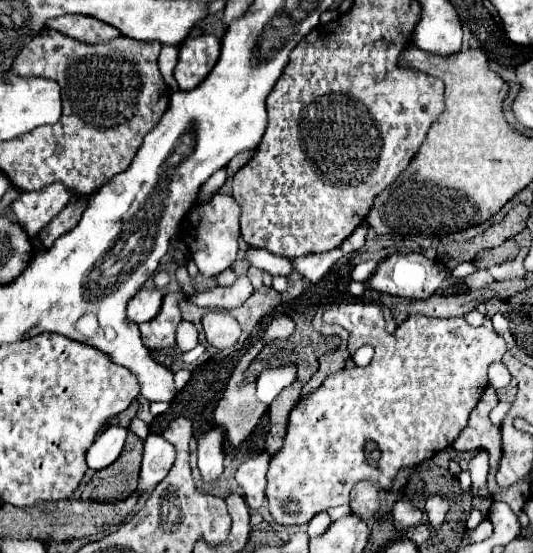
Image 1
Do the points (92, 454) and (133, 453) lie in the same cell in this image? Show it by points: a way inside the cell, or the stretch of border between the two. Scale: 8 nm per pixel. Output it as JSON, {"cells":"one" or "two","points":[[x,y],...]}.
{"cells":"two","points":[[96,472],[110,467],[115,461],[120,459],[123,449],[126,447],[128,432]]}

